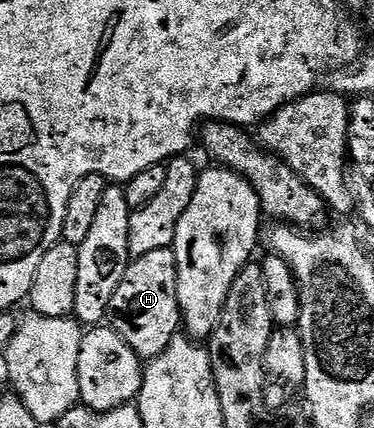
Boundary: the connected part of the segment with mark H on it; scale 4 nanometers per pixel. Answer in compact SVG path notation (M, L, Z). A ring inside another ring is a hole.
M174 248L149 251L149 255L134 258L121 279L121 287L117 287L117 295L113 295L110 312L113 314L113 328L133 346L140 358L150 359L161 355L181 329L177 299L177 255Z

